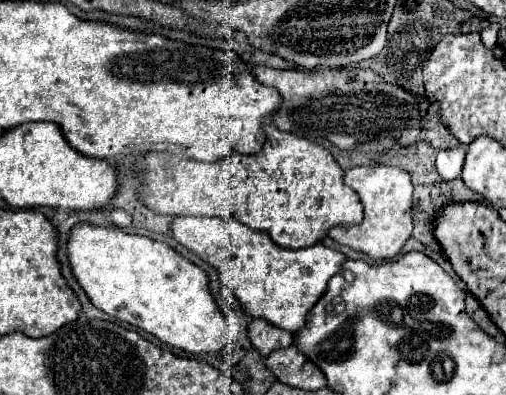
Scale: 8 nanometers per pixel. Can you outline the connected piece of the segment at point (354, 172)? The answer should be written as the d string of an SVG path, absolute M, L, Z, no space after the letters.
M360 165L344 171L344 183L360 193L360 201L364 205L364 221L358 225L340 225L328 231L328 237L358 249L378 259L392 259L400 253L402 245L412 235L412 181L410 175L400 167L390 165Z

